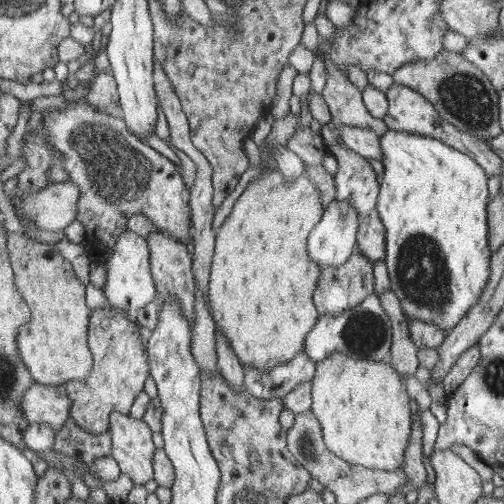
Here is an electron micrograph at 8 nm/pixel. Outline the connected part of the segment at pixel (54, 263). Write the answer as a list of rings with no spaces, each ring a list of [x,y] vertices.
[[[10,228],[10,260],[18,268],[18,284],[34,307],[32,320],[18,330],[17,348],[26,356],[26,364],[33,382],[62,387],[69,381],[82,381],[93,370],[93,353],[90,352],[88,332],[94,307],[88,307],[86,282],[80,280],[78,268],[62,256],[54,243],[45,244],[30,239],[18,228]]]

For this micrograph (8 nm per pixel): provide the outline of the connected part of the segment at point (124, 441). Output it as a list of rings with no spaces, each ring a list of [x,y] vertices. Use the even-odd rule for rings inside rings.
[[[114,411],[109,416],[111,454],[121,474],[134,485],[145,485],[153,480],[153,457],[156,449],[149,424],[143,419]]]

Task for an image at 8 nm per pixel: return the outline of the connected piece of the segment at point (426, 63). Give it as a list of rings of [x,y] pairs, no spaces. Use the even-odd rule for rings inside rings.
[[[442,49],[432,59],[420,59],[404,63],[398,70],[394,71],[393,82],[406,86],[432,103],[440,118],[450,122],[462,132],[468,132],[474,136],[486,136],[491,139],[501,133],[499,123],[499,92],[491,84],[490,79],[468,59],[458,53],[451,53]]]

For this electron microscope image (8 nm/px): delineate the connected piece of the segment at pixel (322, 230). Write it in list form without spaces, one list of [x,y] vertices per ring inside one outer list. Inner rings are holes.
[[[332,200],[308,238],[308,256],[322,269],[346,262],[357,248],[358,212],[350,202]]]

